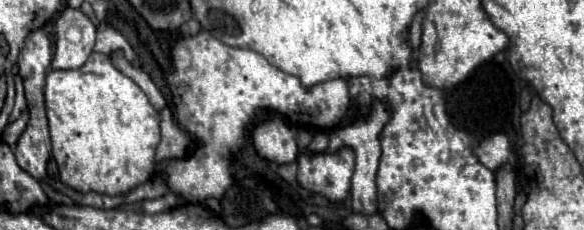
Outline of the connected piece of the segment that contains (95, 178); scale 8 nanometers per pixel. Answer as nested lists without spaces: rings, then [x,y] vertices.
[[[93,52],[89,60],[77,70],[51,70],[45,82],[45,108],[49,118],[51,146],[55,162],[59,164],[59,178],[63,184],[81,192],[101,192],[115,196],[127,192],[153,174],[155,148],[159,144],[159,114],[137,88],[137,84],[121,74],[107,54]]]

